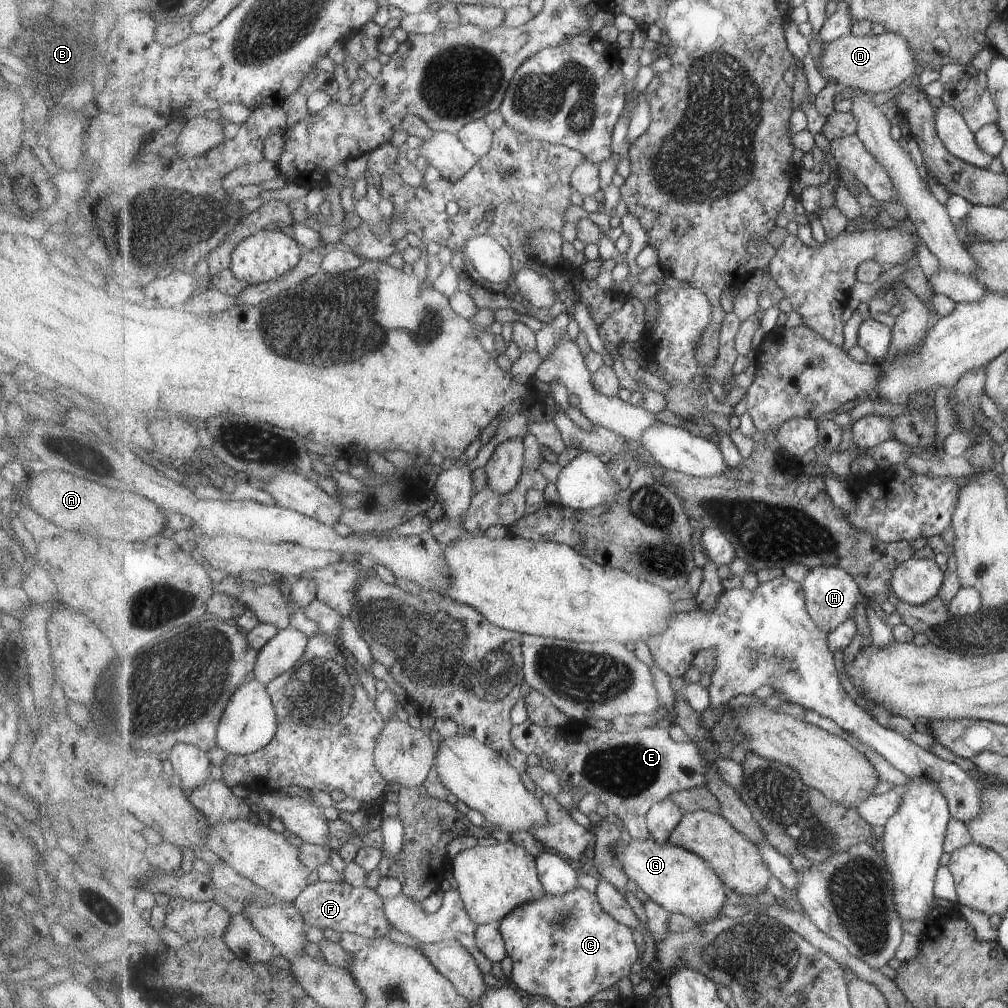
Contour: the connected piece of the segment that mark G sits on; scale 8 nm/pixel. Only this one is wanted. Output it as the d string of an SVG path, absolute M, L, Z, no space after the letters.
M631 839L629 844L621 842L615 844L617 862L625 868L629 878L633 880L650 900L658 902L670 913L681 913L693 918L699 924L719 919L725 910L727 894L725 894L725 880L717 874L717 870L707 864L694 852L675 846L670 842L661 844L651 840Z

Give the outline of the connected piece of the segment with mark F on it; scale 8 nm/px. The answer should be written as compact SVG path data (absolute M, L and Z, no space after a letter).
M344 880L337 883L317 881L310 884L293 904L301 911L308 926L315 926L321 931L350 932L376 939L385 937L387 932L393 930L391 922L385 916L383 897L377 894L375 889L355 888L355 885L351 886Z

